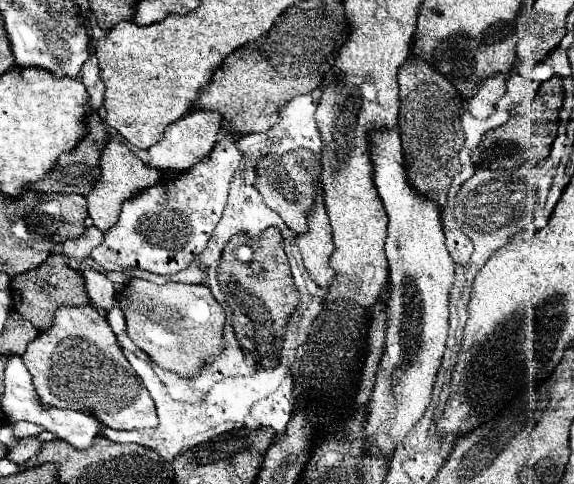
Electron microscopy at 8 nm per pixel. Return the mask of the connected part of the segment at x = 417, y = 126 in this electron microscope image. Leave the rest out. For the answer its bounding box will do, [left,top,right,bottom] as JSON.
[397,57,465,209]

